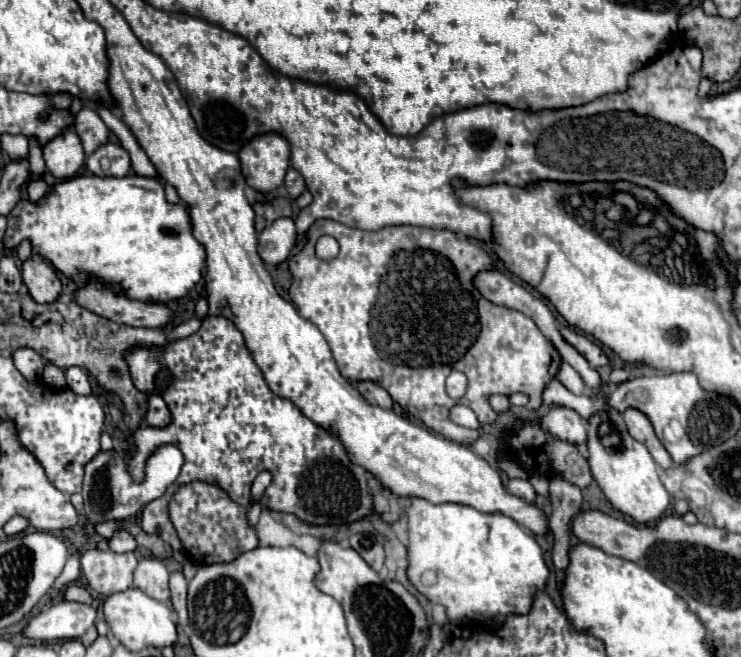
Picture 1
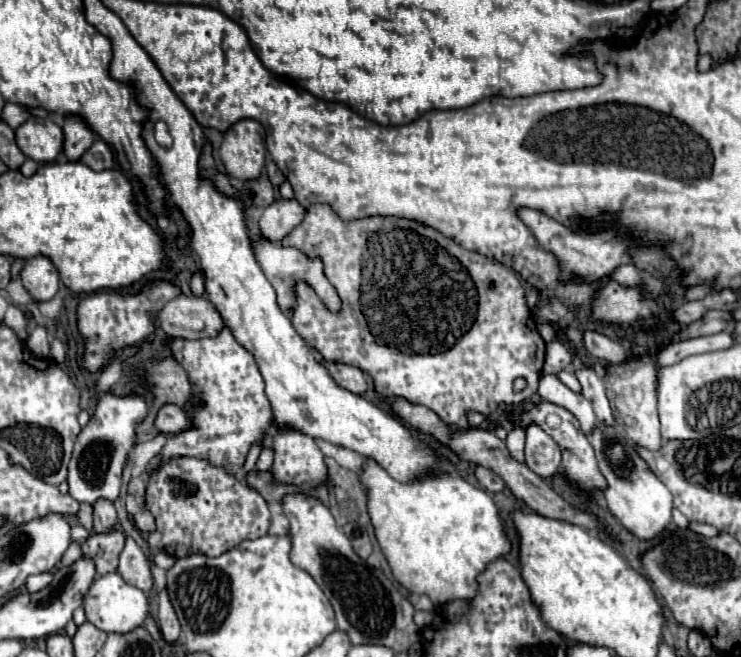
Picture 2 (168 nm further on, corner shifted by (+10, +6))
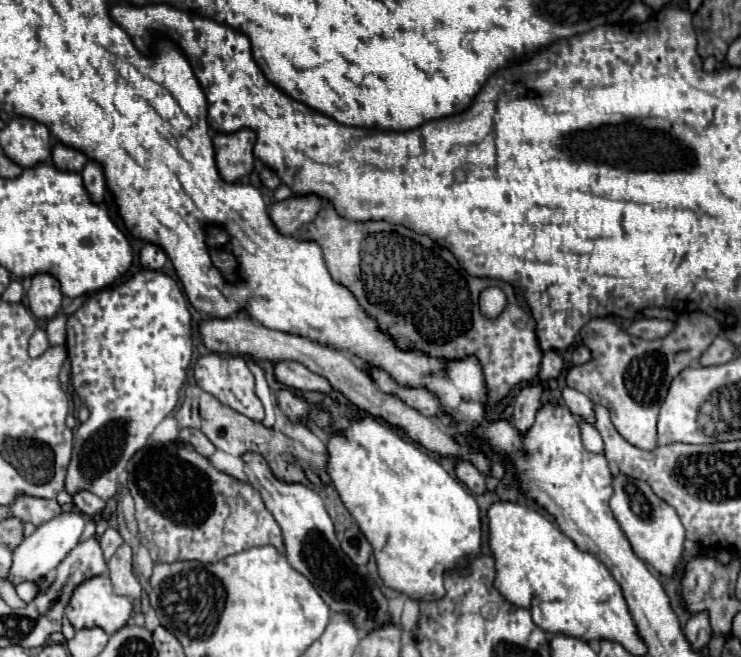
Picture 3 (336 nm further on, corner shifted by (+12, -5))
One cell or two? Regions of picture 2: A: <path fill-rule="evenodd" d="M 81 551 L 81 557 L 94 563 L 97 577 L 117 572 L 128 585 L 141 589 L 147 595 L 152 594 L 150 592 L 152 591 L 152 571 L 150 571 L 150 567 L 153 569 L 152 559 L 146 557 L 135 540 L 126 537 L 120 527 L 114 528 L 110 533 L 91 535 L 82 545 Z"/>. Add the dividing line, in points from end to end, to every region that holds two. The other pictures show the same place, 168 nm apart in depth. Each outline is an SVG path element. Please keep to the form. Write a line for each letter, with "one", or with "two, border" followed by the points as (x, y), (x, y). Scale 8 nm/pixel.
A: two, border (126, 537), (123, 547), (119, 552), (117, 571)

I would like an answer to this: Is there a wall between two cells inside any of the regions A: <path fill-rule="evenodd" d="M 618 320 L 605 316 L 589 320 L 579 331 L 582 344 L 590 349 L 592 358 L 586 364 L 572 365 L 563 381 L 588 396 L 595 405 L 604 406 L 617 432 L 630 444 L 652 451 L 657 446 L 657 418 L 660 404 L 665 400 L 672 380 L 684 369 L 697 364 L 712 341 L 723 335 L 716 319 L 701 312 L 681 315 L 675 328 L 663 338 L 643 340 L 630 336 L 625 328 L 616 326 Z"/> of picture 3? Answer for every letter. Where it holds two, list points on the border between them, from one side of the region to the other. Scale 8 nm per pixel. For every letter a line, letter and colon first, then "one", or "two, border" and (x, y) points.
A: one

